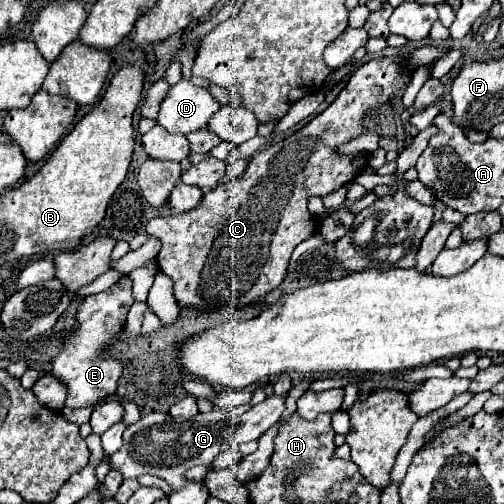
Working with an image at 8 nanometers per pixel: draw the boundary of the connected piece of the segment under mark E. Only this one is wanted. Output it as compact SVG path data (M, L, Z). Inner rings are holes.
M128 275L122 277L120 283L102 291L98 295L90 295L78 307L78 329L68 337L62 353L52 363L52 375L60 379L66 387L66 407L98 407L116 391L116 383L122 375L122 361L108 357L102 353L106 345L112 343L114 333L120 331L126 323L126 315L134 303L132 297L132 279Z

